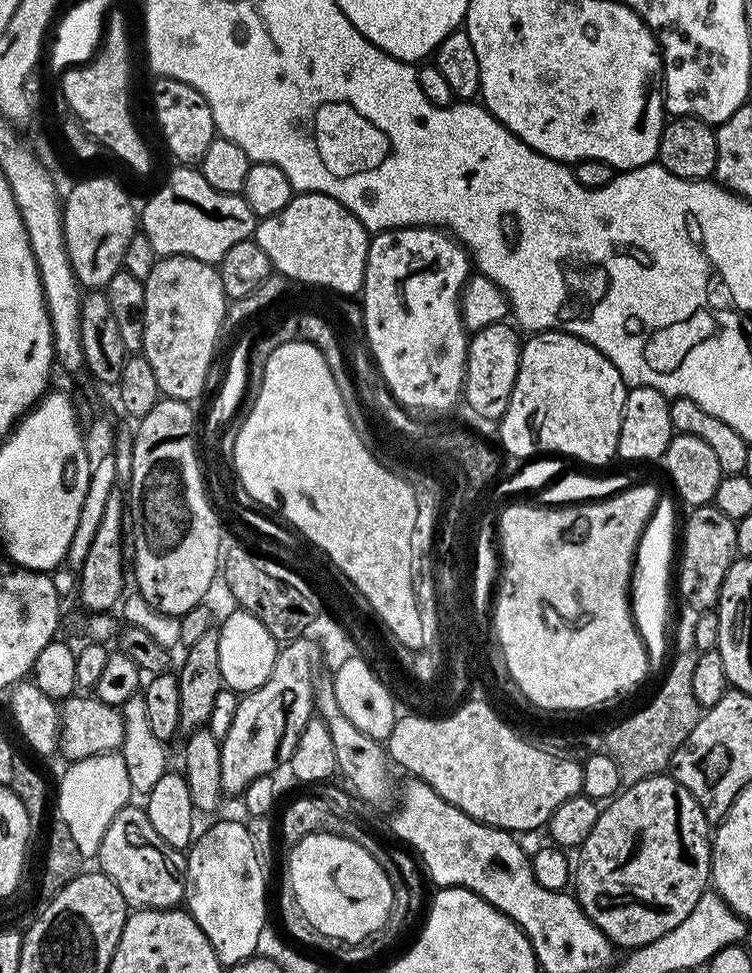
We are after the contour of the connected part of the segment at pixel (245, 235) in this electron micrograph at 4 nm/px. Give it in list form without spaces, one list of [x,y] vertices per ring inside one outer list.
[[[176,166],[164,185],[142,208],[142,231],[150,238],[157,257],[189,256],[207,264],[219,265],[230,246],[249,239],[256,231],[257,216],[244,201],[243,195],[222,194],[202,178],[192,166]]]

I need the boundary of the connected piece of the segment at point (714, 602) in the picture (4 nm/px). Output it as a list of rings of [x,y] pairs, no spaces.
[[[701,504],[693,507],[688,516],[688,521],[683,521],[684,545],[678,548],[678,568],[680,564],[680,596],[696,608],[697,613],[715,609],[720,602],[722,582],[726,578],[726,570],[736,559],[736,521],[726,518],[722,510],[718,510],[712,504]]]

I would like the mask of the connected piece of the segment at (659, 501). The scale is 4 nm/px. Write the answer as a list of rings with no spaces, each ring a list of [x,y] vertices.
[[[664,494],[657,495],[656,499],[654,500],[654,510],[652,511],[652,517],[648,521],[648,525],[643,530],[643,536],[638,540],[638,546],[636,547],[636,559],[634,561],[634,571],[632,573],[632,583],[630,585],[630,603],[632,605],[632,619],[636,622],[636,630],[640,634],[640,639],[644,641],[644,647],[648,653],[649,661],[653,665],[660,664],[663,665],[665,663],[664,660],[664,647],[669,647],[670,644],[670,620],[668,624],[668,567],[673,567],[674,564],[674,544],[672,548],[672,531],[678,528],[678,520],[676,524],[676,508],[674,505],[671,504],[670,501],[664,497]]]

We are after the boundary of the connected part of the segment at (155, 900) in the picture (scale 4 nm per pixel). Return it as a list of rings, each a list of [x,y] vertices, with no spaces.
[[[143,807],[118,810],[102,838],[98,868],[122,890],[122,898],[133,909],[175,908],[184,900],[188,861],[181,849],[170,846],[150,826]]]

